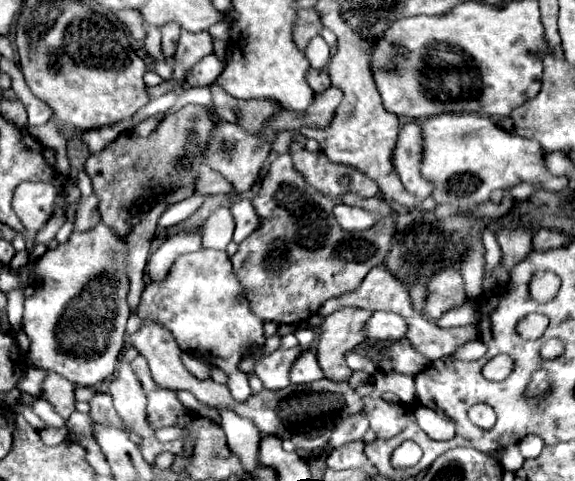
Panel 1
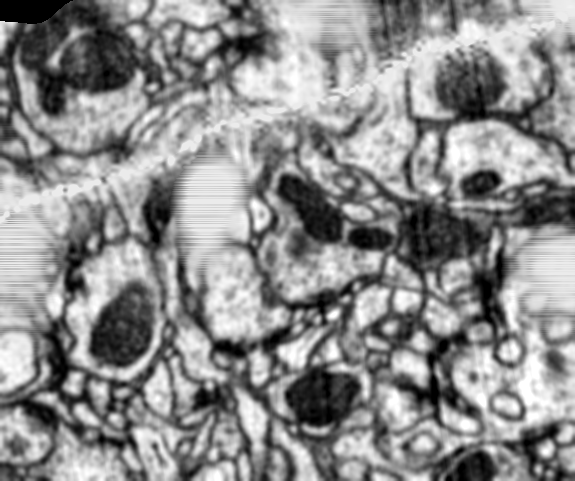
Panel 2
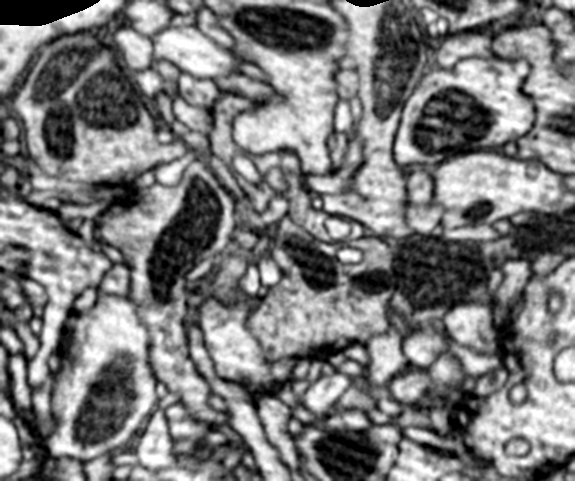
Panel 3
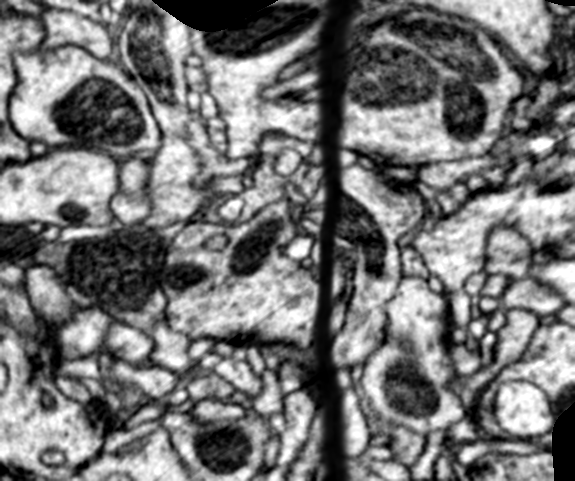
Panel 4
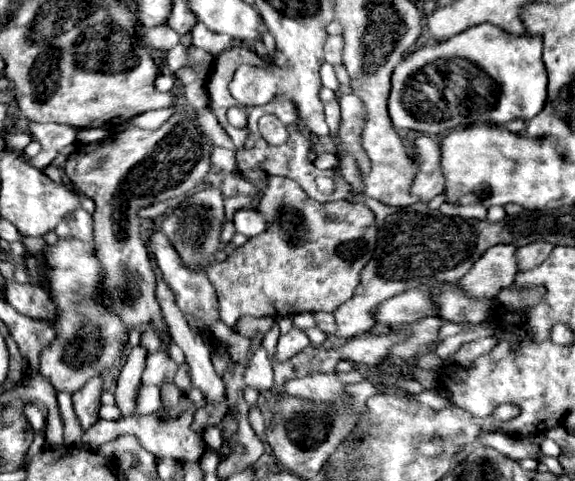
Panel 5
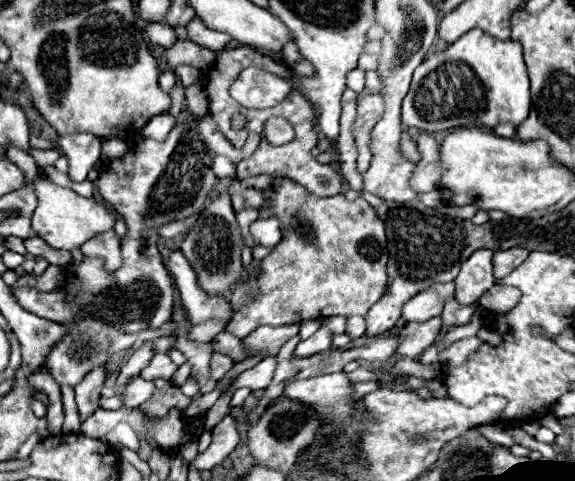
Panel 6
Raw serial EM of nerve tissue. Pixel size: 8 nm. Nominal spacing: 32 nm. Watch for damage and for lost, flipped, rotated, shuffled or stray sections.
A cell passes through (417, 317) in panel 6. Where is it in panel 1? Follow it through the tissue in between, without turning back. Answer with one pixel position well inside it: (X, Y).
(383, 327)

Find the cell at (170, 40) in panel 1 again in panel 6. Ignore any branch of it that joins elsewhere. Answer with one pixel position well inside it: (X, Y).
(179, 15)

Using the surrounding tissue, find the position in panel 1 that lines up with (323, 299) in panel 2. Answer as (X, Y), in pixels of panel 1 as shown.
(295, 318)

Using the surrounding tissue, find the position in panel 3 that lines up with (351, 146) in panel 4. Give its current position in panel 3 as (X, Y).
(154, 162)

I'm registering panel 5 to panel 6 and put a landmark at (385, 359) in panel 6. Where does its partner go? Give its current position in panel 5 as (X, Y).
(377, 361)

